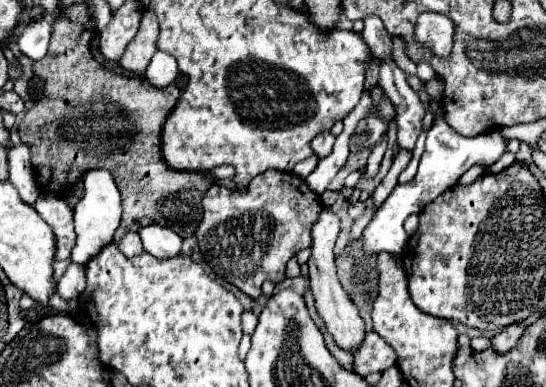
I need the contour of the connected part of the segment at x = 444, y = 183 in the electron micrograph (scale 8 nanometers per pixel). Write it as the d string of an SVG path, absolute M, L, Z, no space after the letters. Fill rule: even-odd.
M439 112L435 116L435 120L433 120L431 130L427 132L425 152L421 156L419 170L417 170L413 182L397 184L393 188L393 192L389 194L389 198L373 214L371 222L367 224L367 228L363 230L363 234L361 234L363 258L357 262L357 268L355 268L353 278L351 278L351 286L355 286L359 292L367 292L365 288L371 288L371 282L367 280L369 274L365 270L365 262L371 256L377 256L381 252L389 252L389 254L401 254L403 252L403 248L407 244L407 234L403 230L403 222L411 214L419 214L425 204L429 204L439 194L449 190L457 182L457 178L463 176L463 172L469 170L473 164L487 164L487 166L491 166L493 162L497 162L497 158L503 152L505 152L505 138L501 136L499 130L489 130L485 134L479 134L479 136L473 136L473 138L465 138L461 134L455 134L455 130L451 130L451 126L447 126L447 120Z

